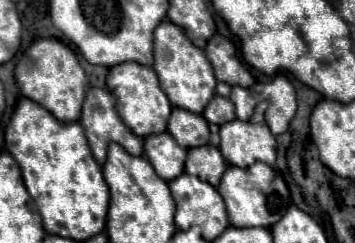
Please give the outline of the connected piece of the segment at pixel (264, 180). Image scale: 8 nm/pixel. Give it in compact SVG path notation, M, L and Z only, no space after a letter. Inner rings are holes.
M257 161L247 169L241 167L227 167L221 185L219 185L219 193L223 195L223 201L227 205L227 213L229 213L229 223L233 227L273 227L287 211L287 207L291 207L291 197L289 197L289 189L285 185L285 181L281 179L279 173L275 173L269 165Z

